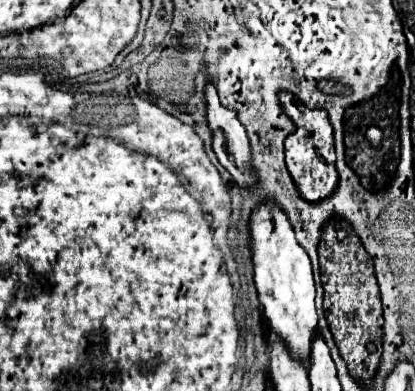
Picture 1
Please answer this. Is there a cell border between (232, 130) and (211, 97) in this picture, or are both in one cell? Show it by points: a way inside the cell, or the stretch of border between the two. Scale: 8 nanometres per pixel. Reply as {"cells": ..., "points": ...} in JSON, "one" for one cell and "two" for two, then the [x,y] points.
{"cells":"one","points":[[225,122]]}

